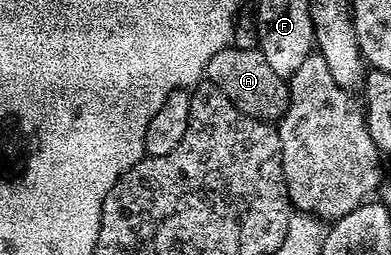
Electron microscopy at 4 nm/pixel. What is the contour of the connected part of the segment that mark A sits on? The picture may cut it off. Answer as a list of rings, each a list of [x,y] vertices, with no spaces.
[[[228,46],[218,51],[207,63],[205,80],[222,91],[243,114],[256,121],[277,122],[289,103],[287,80],[271,70],[259,48],[242,49]]]

